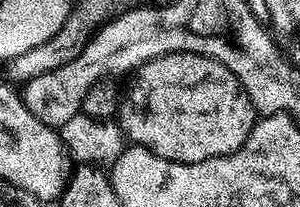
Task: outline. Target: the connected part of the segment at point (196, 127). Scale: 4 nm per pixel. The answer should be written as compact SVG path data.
M169 53L144 63L133 74L130 98L120 109L121 124L133 144L142 145L169 161L200 163L213 157L235 153L250 138L256 114L250 96L246 94L236 75L218 61L195 53Z

